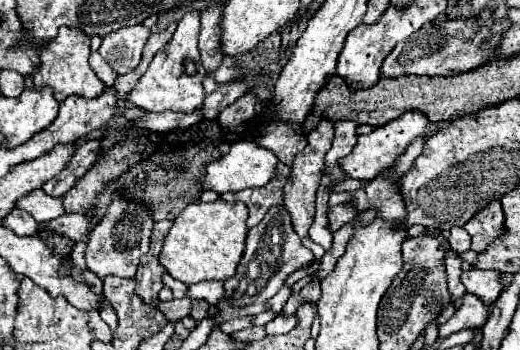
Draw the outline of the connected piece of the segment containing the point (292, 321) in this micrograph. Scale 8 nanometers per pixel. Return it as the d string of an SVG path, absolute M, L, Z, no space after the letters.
M278 316L274 322L270 322L268 326L266 326L266 332L268 334L286 334L286 332L290 332L292 328L296 326L296 316Z

